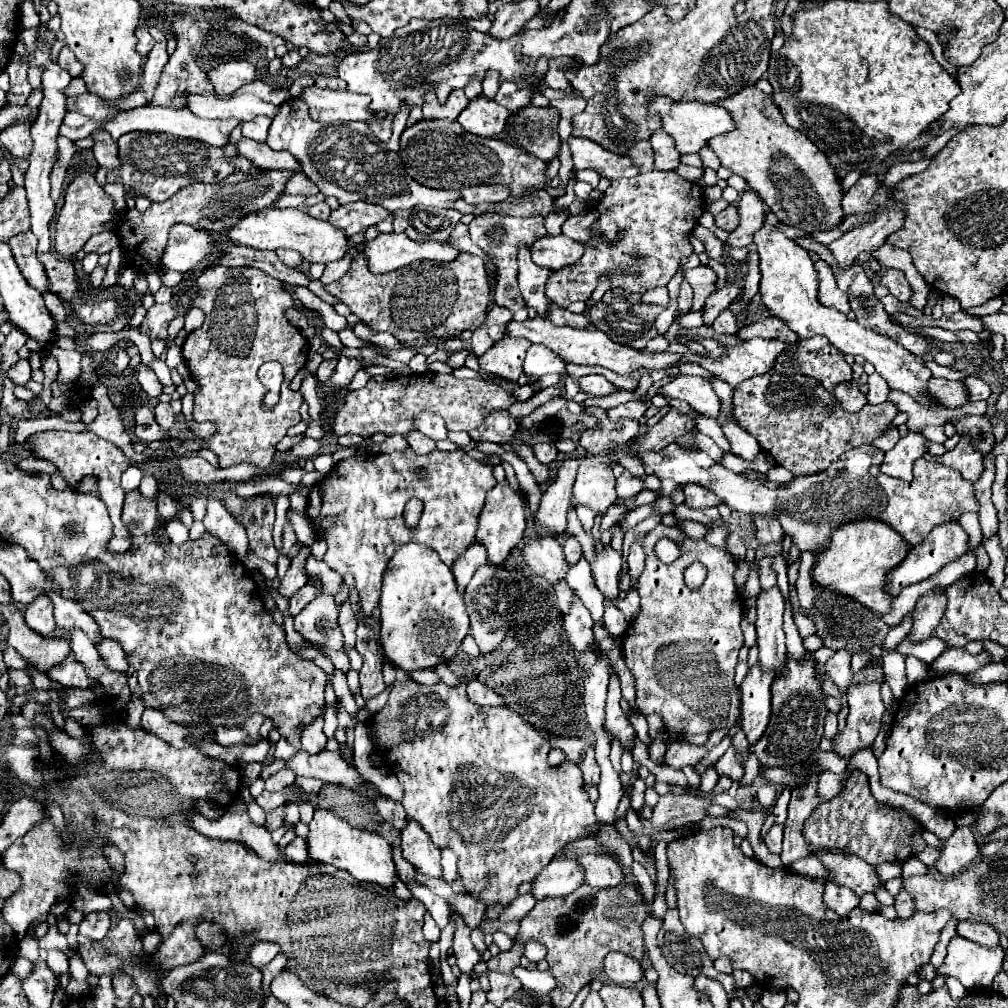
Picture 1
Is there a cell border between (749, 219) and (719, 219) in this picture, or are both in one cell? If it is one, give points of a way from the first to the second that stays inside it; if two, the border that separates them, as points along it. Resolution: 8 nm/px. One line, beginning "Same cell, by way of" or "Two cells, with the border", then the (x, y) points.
Two cells, with the border (730, 233), (737, 228), (737, 207)

